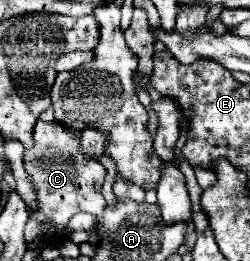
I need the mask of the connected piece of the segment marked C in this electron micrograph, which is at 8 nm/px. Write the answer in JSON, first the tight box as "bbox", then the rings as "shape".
{"bbox":[25,120,107,236],"shape":[[[39,120],[35,124],[33,138],[35,146],[25,152],[25,170],[33,178],[33,186],[39,198],[39,212],[43,212],[51,220],[51,228],[57,230],[57,236],[63,236],[73,214],[99,214],[107,206],[101,194],[105,168],[97,160],[85,158],[79,138],[59,122]]]}

